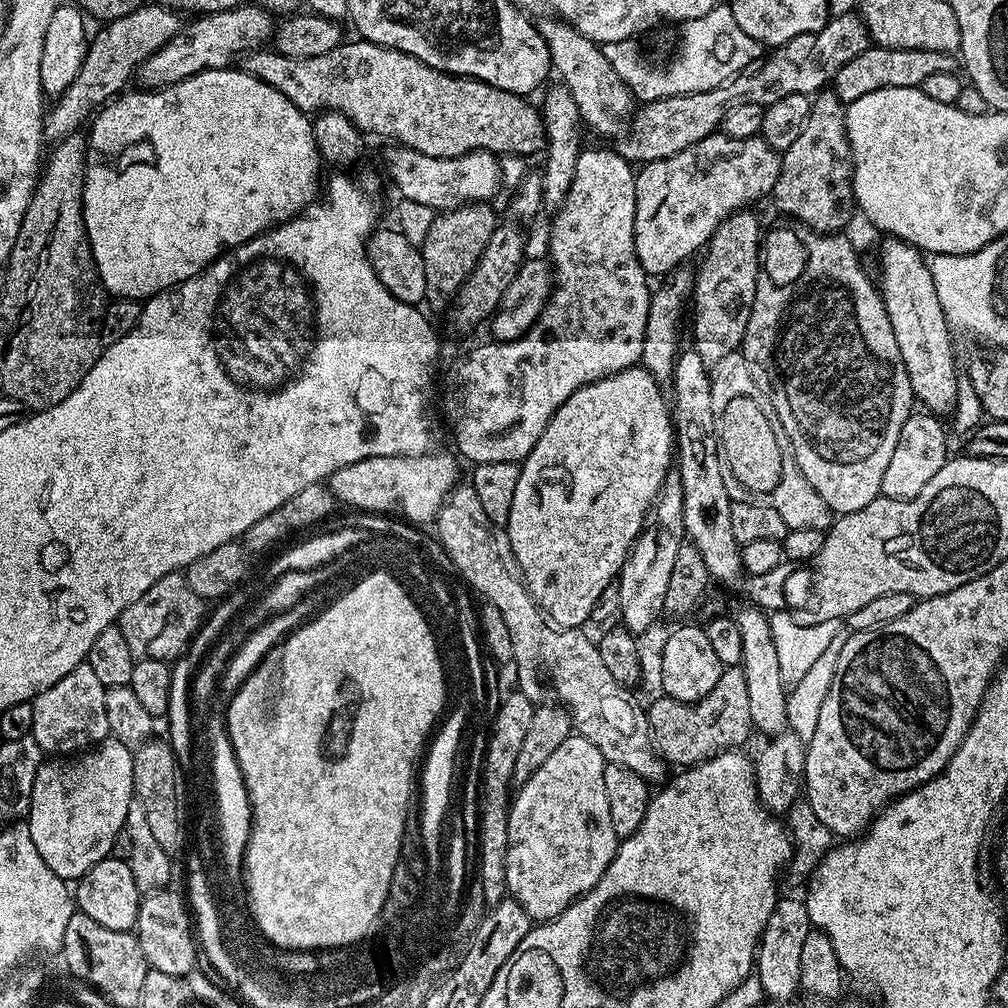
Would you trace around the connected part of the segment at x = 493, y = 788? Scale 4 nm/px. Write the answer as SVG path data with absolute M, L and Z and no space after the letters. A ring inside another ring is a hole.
M519 690L499 701L500 709L490 720L490 731L487 733L487 747L484 750L482 775L484 774L484 797L478 800L478 839L480 891L485 905L491 906L505 899L506 886L506 850L508 849L508 810L510 793L513 791L512 775L518 763L518 753L522 750L522 741L530 731L536 708L530 698L526 698Z

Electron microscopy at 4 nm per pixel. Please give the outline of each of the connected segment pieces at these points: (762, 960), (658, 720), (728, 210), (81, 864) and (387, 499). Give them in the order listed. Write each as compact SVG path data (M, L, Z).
M784 897L777 899L757 949L756 975L761 980L763 993L769 999L788 1000L799 991L803 943L811 930L809 911L803 901Z
M728 666L721 671L718 678L718 686L706 694L706 698L696 700L692 704L687 704L681 700L675 700L663 694L651 705L647 705L648 729L652 732L652 742L656 746L656 751L664 757L669 765L691 766L700 764L704 760L709 760L711 756L717 756L720 752L731 752L739 749L740 744L748 740L748 735L753 735L754 729L751 722L749 699L747 698L746 678L740 666Z
M713 134L694 142L686 150L670 158L651 160L636 172L636 209L634 210L634 246L642 270L650 278L667 277L688 259L699 253L712 239L714 230L733 212L747 209L751 200L767 197L774 182L778 182L780 162L779 151L771 148L761 135L750 138L734 138Z
M109 738L91 750L68 754L63 758L48 758L34 774L34 790L30 794L30 806L26 822L30 826L30 838L42 854L42 862L54 870L65 882L75 882L86 875L94 865L109 859L114 838L124 831L126 814L134 799L134 752L121 740Z
M436 450L423 456L362 458L362 462L336 469L326 483L341 505L361 508L364 514L395 514L413 525L423 526L427 520L435 521L448 495L457 487L461 461L449 452Z

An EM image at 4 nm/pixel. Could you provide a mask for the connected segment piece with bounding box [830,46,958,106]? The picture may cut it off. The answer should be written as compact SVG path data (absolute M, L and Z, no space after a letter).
M869 46L858 58L850 58L846 66L838 70L832 79L831 91L836 93L841 104L853 104L862 94L874 94L874 90L887 88L918 88L926 78L939 72L956 72L958 60L955 55L934 50L898 50L897 48L878 48Z

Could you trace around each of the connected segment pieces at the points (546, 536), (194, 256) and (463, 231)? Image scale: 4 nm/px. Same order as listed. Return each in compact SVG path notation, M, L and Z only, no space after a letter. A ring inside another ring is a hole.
M642 366L627 368L613 376L602 378L593 384L582 386L558 406L554 418L542 430L542 438L530 450L530 454L520 464L520 477L518 487L514 489L514 506L510 506L510 518L506 525L506 531L510 538L510 546L514 550L516 563L520 565L524 582L528 586L528 592L533 600L541 608L553 624L562 628L580 628L584 623L591 621L591 611L596 607L602 590L606 589L612 581L620 575L622 566L628 560L638 537L645 531L646 521L653 511L664 485L664 479L674 468L674 449L677 447L676 434L672 426L672 413L670 411L669 397L664 394L661 381L656 380Z
M231 67L215 68L209 72L200 72L197 76L186 78L168 88L135 90L136 92L128 90L111 102L105 103L95 113L91 121L92 132L87 133L88 165L84 175L84 225L88 231L92 256L96 259L96 269L100 272L100 282L113 297L143 302L150 296L157 296L159 292L175 288L177 284L203 272L228 249L236 248L239 244L268 232L276 225L284 224L287 220L293 220L301 215L308 205L317 199L322 188L322 176L320 180L322 161L320 152L316 149L312 120L302 109L294 106L290 98L278 94L274 86L266 86L266 82L246 74L243 70L232 71Z
M488 202L479 204L463 204L460 208L449 208L441 211L434 218L434 226L430 226L426 234L426 242L419 245L420 257L426 270L426 294L424 300L432 308L447 309L455 301L456 291L466 282L466 278L478 266L478 258L482 258L482 250L486 250L486 242L490 242L490 234L494 234L498 223L493 205Z

